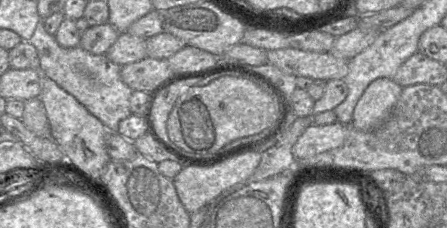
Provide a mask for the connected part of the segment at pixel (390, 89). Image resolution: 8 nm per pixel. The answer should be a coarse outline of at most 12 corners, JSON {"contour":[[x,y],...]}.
{"contour":[[374,80],[357,102],[350,126],[377,128],[402,89]]}

